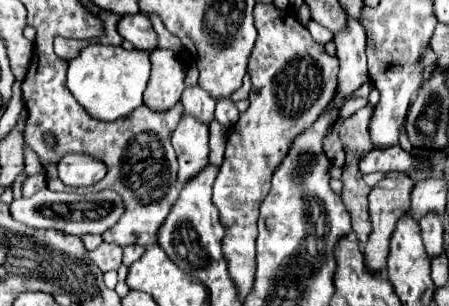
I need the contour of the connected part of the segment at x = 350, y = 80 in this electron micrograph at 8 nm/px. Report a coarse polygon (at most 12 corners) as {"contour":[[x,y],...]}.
{"contour":[[347,16],[333,40],[341,62],[337,98],[369,82],[365,30]]}

